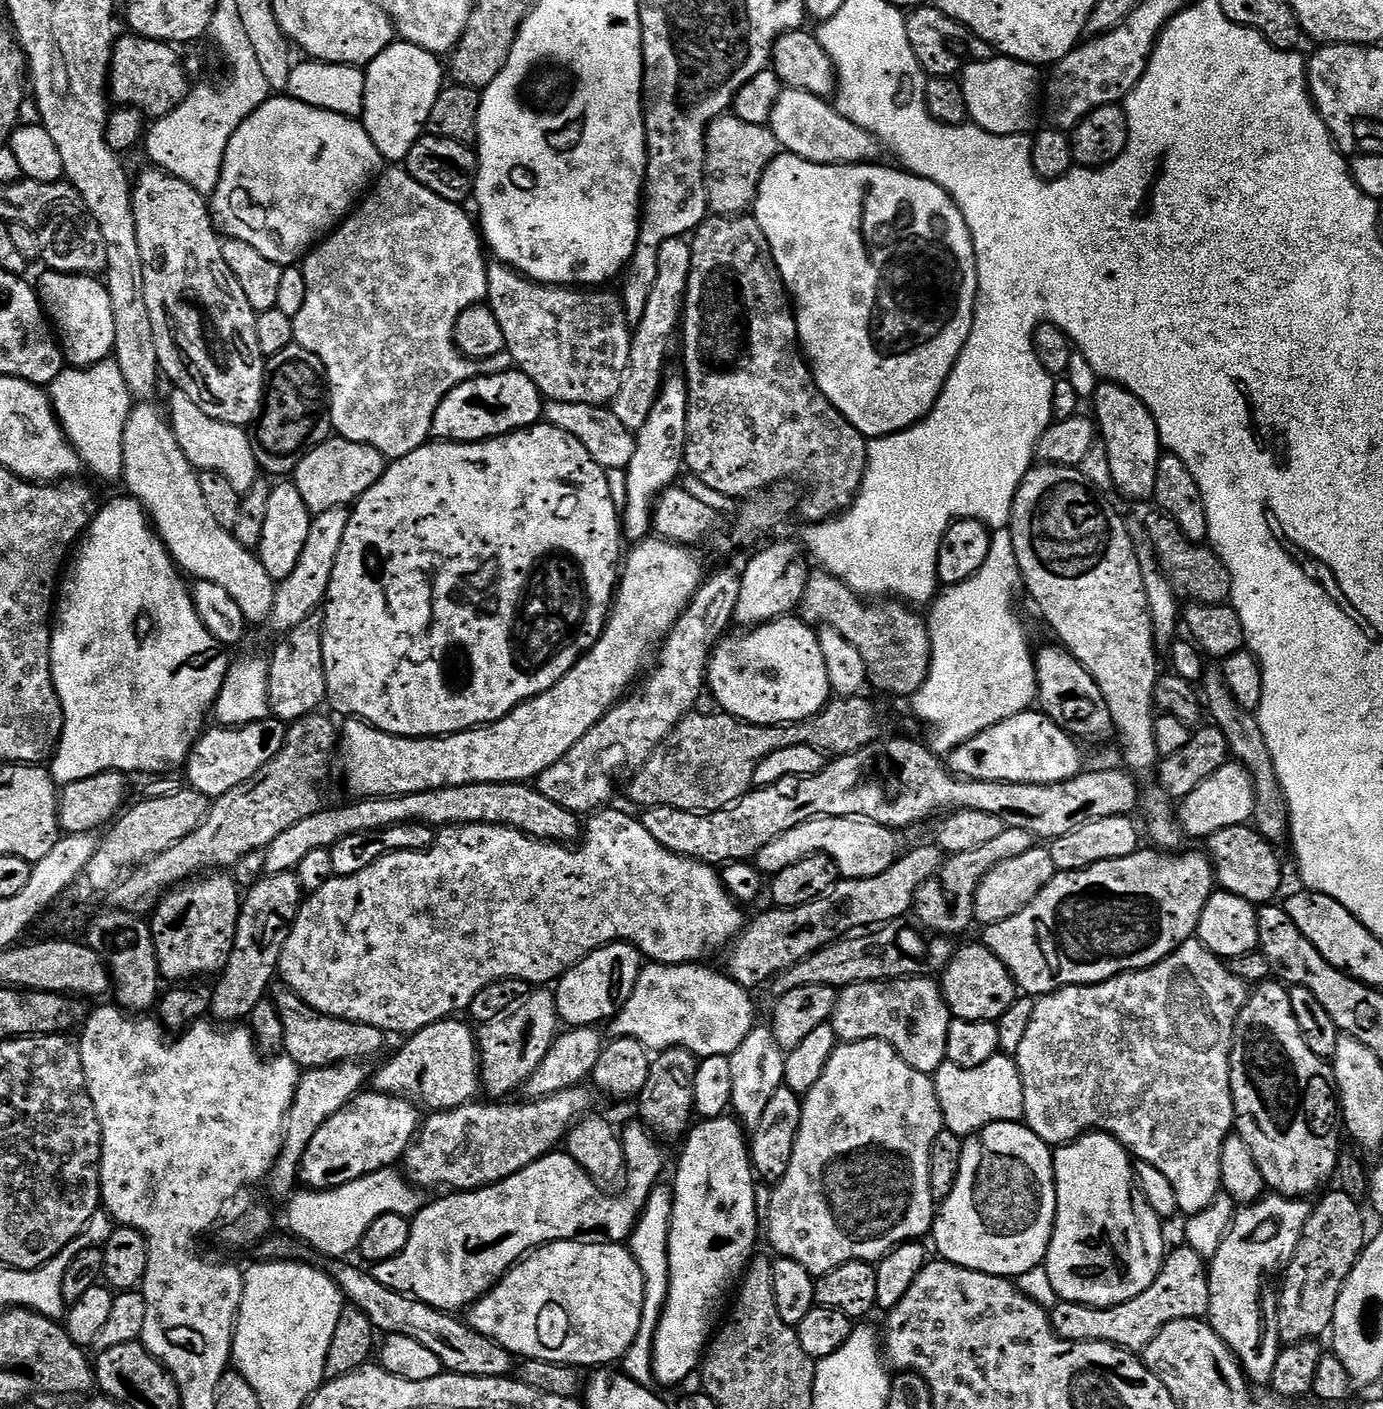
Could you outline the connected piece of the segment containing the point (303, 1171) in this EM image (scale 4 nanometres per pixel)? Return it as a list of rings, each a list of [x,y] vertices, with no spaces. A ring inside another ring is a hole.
[[[375,1090],[361,1092],[310,1138],[310,1146],[306,1146],[300,1163],[299,1179],[303,1183],[305,1180],[309,1189],[323,1190],[346,1186],[346,1182],[393,1167],[420,1131],[422,1115],[419,1111],[411,1099],[403,1096],[387,1096]]]

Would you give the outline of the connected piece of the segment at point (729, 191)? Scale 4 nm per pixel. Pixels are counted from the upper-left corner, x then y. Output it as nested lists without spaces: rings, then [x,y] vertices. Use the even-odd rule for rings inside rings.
[[[735,114],[718,117],[708,128],[706,140],[709,209],[718,216],[747,213],[755,205],[764,172],[781,148],[768,124],[746,122]]]

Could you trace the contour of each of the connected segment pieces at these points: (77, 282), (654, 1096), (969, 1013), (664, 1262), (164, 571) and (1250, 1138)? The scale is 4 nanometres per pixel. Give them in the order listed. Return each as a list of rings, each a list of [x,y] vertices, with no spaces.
[[[51,270],[45,273],[38,283],[40,303],[62,341],[67,363],[73,368],[89,368],[109,359],[116,351],[118,329],[107,283],[96,276],[75,276]]]
[[[665,1048],[652,1061],[650,1078],[646,1078],[646,1086],[638,1097],[640,1116],[645,1128],[651,1130],[657,1137],[672,1140],[675,1136],[683,1137],[693,1127],[696,1103],[694,1102],[694,1081],[698,1078],[700,1060],[689,1048]]]
[[[980,942],[968,944],[965,948],[957,947],[953,951],[952,960],[942,973],[942,987],[944,1001],[958,1020],[995,1022],[1002,1014],[1006,1014],[1006,1010],[1010,1010],[1018,995],[1016,982],[1009,974],[1008,967]]]
[[[657,1183],[646,1198],[636,1222],[636,1228],[630,1237],[630,1247],[634,1258],[644,1274],[644,1317],[636,1341],[632,1344],[631,1359],[640,1360],[651,1357],[656,1328],[660,1325],[660,1316],[664,1313],[665,1304],[669,1300],[669,1285],[671,1281],[671,1258],[669,1244],[671,1242],[672,1212],[675,1210],[676,1197],[673,1189]]]
[[[135,498],[127,499],[116,500],[99,509],[96,519],[88,525],[87,533],[79,545],[80,557],[73,568],[71,565],[67,569],[58,592],[58,615],[54,620],[52,634],[52,677],[56,683],[56,693],[60,695],[60,704],[64,707],[64,733],[60,736],[60,747],[57,748],[56,755],[50,761],[50,771],[53,780],[60,786],[73,784],[82,778],[94,778],[94,774],[99,772],[164,774],[169,771],[167,768],[176,768],[179,764],[181,767],[195,748],[196,741],[200,739],[205,727],[204,715],[208,716],[213,711],[224,679],[234,663],[233,657],[228,657],[229,649],[217,640],[200,617],[193,593],[184,585],[185,577],[165,547],[165,541],[150,523],[145,505]]]
[[[1265,982],[1255,985],[1251,989],[1246,1006],[1242,1006],[1242,1010],[1236,1019],[1236,1029],[1232,1035],[1230,1086],[1232,1087],[1232,1097],[1234,1098],[1234,1110],[1236,1111],[1235,1131],[1246,1142],[1246,1146],[1250,1146],[1250,1154],[1254,1154],[1254,1162],[1258,1162],[1258,1170],[1262,1170],[1262,1178],[1265,1185],[1273,1193],[1293,1198],[1308,1198],[1311,1197],[1311,1192],[1317,1191],[1316,1193],[1319,1193],[1325,1187],[1323,1184],[1328,1179],[1331,1181],[1335,1177],[1336,1163],[1340,1161],[1342,1155],[1342,1147],[1340,1148],[1340,1136],[1342,1137],[1340,1094],[1336,1086],[1336,1075],[1331,1063],[1323,1060],[1318,1054],[1314,1054],[1314,1050],[1310,1050],[1310,1046],[1306,1046],[1304,1035],[1298,1026],[1298,1018],[1294,1016],[1290,991],[1283,983]]]

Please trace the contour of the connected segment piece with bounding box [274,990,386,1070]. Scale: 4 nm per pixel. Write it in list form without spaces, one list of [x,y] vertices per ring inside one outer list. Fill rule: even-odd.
[[[283,991],[274,996],[274,1003],[284,1023],[283,1051],[303,1069],[325,1068],[331,1064],[345,1064],[351,1060],[368,1062],[371,1056],[376,1056],[383,1050],[386,1034],[378,1026],[316,1012],[295,992]]]

